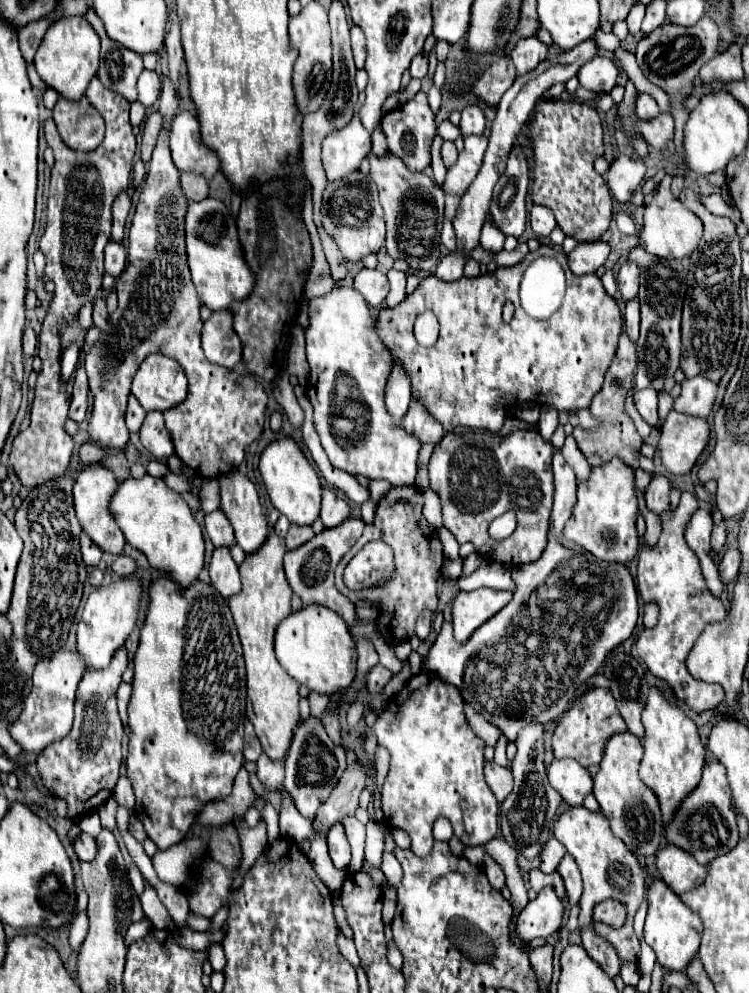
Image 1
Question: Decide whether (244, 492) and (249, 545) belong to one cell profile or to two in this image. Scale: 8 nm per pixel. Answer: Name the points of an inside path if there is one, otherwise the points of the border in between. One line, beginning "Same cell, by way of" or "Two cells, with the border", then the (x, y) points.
Same cell, by way of (250, 517)

